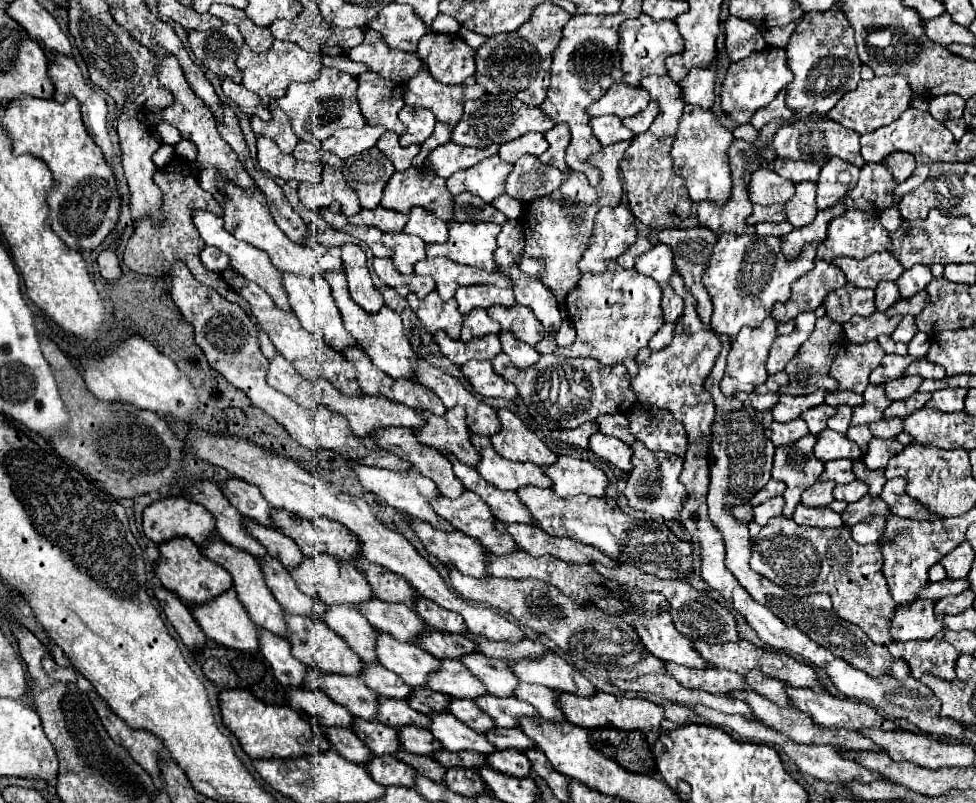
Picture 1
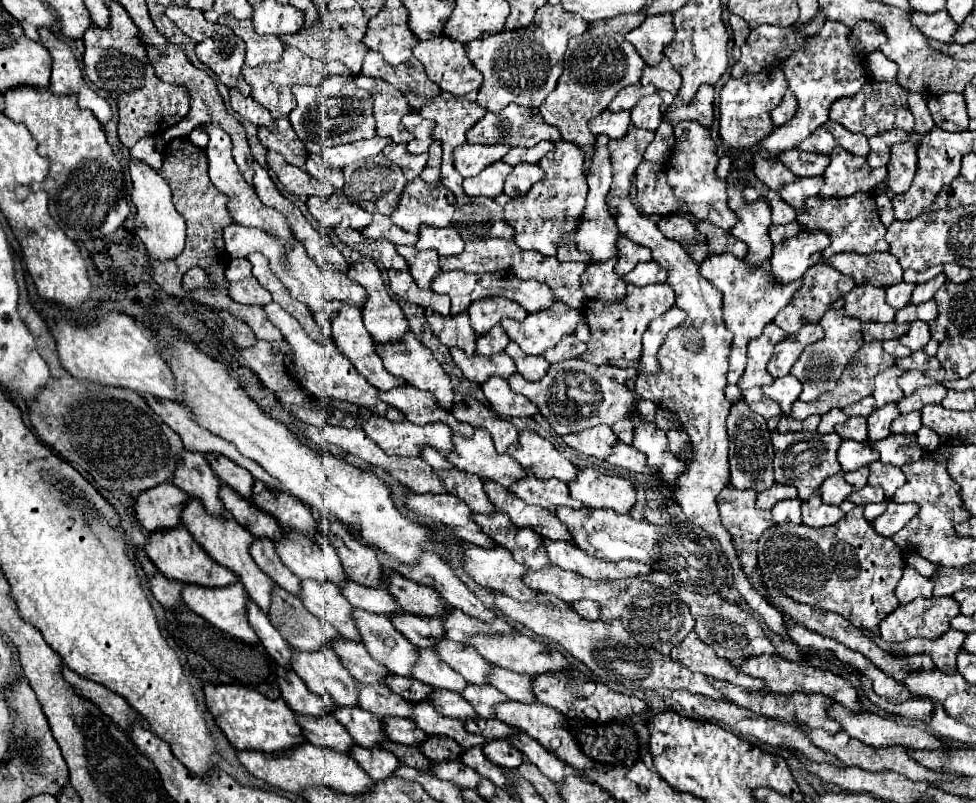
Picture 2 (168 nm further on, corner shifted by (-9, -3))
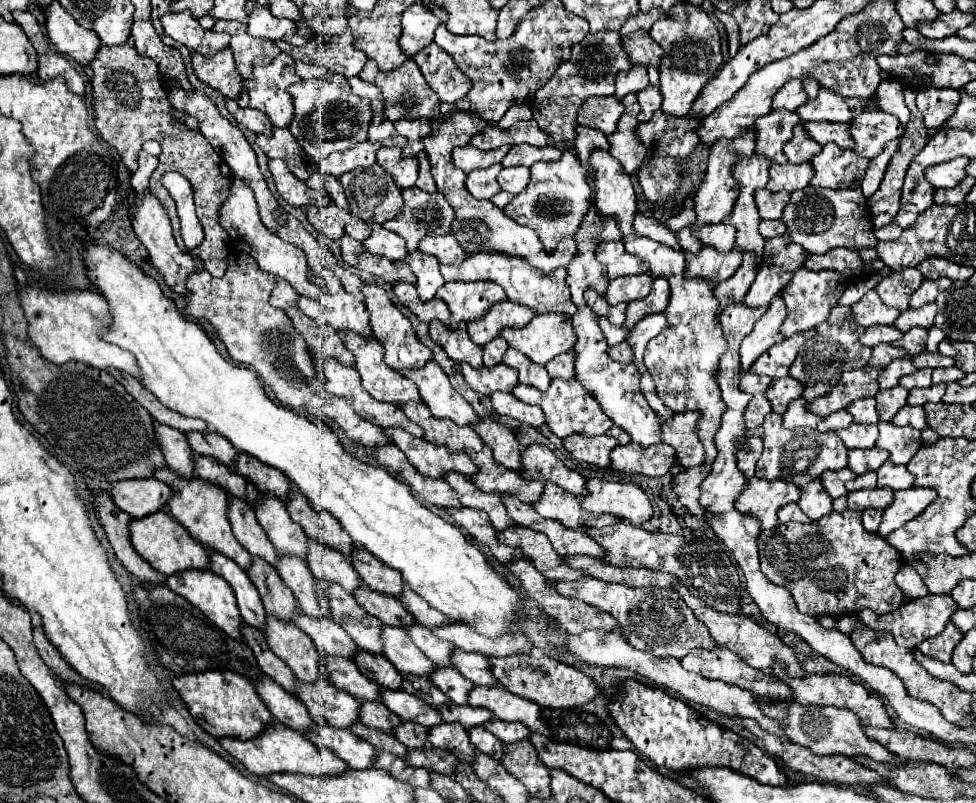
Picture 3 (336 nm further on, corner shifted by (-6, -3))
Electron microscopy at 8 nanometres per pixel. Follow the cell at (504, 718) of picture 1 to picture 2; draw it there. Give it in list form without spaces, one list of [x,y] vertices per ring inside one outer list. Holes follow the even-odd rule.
[[[469,684],[461,692],[461,696],[467,702],[471,702],[471,706],[477,710],[479,718],[493,718],[493,706],[497,706],[497,702],[509,700],[505,694],[501,694],[493,686],[475,686],[475,684]]]

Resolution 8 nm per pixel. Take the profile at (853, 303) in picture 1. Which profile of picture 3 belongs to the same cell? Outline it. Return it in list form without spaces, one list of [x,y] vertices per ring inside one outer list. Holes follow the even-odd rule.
[[[870,290],[860,302],[856,302],[852,306],[852,312],[854,312],[856,322],[864,328],[874,326],[874,324],[890,326],[890,324],[894,324],[894,320],[900,314],[900,310],[894,310],[894,308],[886,306],[874,290]]]

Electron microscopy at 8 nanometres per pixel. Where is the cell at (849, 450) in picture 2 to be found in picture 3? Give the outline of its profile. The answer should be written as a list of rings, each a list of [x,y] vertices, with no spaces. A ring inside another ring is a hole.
[[[870,448],[870,450],[850,450],[848,452],[848,468],[856,474],[864,474],[870,470],[878,470],[890,454],[886,454],[884,450],[878,448]]]

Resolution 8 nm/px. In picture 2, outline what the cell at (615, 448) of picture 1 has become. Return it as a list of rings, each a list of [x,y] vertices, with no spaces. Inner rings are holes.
[[[615,442],[613,454],[607,458],[607,462],[613,466],[619,466],[619,468],[625,468],[629,472],[639,472],[639,474],[651,472],[651,468],[645,462],[645,454],[623,442]]]

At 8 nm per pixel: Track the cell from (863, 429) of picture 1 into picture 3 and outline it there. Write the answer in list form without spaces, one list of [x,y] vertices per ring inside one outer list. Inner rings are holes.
[[[896,386],[896,388],[890,388],[890,390],[880,390],[874,398],[876,398],[876,402],[878,402],[880,420],[890,422],[892,416],[894,416],[902,406],[906,406],[908,390],[902,388],[902,386]]]

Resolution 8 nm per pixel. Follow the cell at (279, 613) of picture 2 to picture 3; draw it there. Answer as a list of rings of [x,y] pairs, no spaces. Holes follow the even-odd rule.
[[[252,558],[250,570],[246,572],[252,584],[258,588],[262,604],[268,614],[274,614],[280,620],[292,620],[296,612],[296,598],[290,588],[282,582],[274,566],[262,562],[262,558]]]

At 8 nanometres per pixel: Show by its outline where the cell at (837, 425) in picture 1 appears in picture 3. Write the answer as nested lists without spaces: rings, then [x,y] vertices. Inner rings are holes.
[[[852,422],[848,428],[838,430],[838,436],[846,444],[846,448],[874,448],[878,438],[878,426],[876,424],[856,424]]]

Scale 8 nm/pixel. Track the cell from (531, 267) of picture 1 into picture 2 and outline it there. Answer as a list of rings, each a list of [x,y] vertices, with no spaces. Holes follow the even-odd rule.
[[[487,238],[487,240],[473,240],[465,244],[465,250],[457,256],[439,258],[441,270],[465,270],[465,272],[495,272],[495,270],[507,270],[515,274],[519,280],[537,280],[543,284],[549,284],[551,290],[555,290],[557,300],[565,302],[571,308],[581,310],[585,304],[585,294],[581,290],[581,274],[585,272],[585,264],[581,262],[561,262],[553,256],[537,254],[537,250],[521,250],[513,240],[505,238]]]

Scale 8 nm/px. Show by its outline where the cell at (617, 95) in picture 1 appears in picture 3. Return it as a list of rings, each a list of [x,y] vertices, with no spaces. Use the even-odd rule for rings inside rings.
[[[632,66],[628,72],[618,74],[616,78],[616,98],[622,98],[630,92],[640,92],[648,86],[648,74],[644,66]]]

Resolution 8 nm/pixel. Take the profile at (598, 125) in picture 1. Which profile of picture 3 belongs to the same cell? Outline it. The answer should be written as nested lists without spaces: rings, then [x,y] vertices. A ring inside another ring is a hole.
[[[594,96],[594,98],[588,98],[584,106],[580,106],[576,120],[578,124],[602,130],[608,136],[614,132],[614,126],[622,116],[622,110],[624,110],[622,102],[616,100],[614,96],[606,96],[606,98]]]

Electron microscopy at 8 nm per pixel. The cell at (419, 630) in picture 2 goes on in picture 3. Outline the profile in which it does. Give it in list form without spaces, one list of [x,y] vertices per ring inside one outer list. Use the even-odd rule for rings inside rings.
[[[366,586],[358,588],[358,594],[354,594],[358,604],[372,616],[376,616],[386,626],[398,626],[398,628],[410,628],[416,624],[414,616],[396,600],[394,596],[378,594],[376,590],[370,590]]]

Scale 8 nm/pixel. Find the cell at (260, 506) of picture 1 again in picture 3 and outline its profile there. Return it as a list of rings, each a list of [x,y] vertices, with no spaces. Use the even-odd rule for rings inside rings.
[[[210,432],[210,434],[186,434],[188,442],[190,442],[190,448],[196,452],[196,454],[202,454],[202,456],[214,456],[216,460],[220,460],[222,464],[226,464],[228,468],[234,468],[234,460],[236,460],[236,450],[234,446],[222,438],[220,434],[216,432]]]

